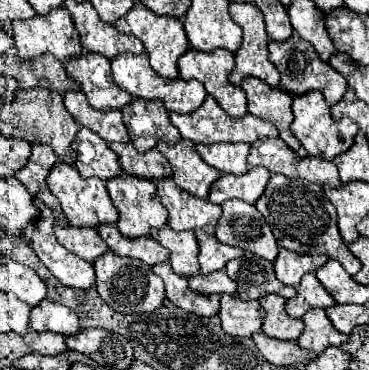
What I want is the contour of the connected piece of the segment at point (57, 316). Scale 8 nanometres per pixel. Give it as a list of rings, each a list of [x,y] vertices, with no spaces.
[[[52,299],[40,301],[30,313],[30,327],[34,331],[54,331],[60,335],[74,335],[80,331],[78,317],[72,309]]]

